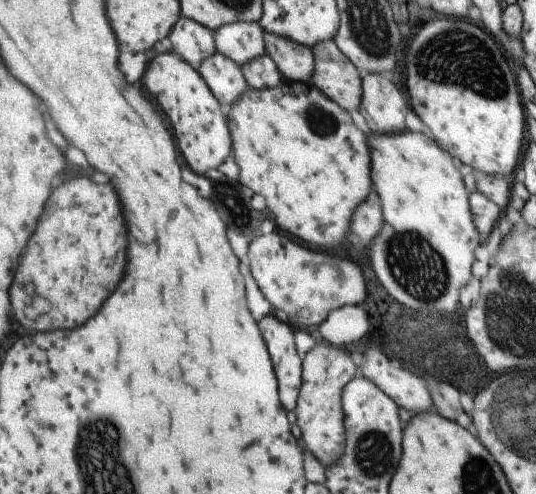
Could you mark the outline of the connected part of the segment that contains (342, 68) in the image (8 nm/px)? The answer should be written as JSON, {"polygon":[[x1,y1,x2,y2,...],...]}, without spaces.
{"polygon":[[334,39,322,41,311,49,315,58,312,83,344,110,359,110,363,99,359,68,338,48]]}

